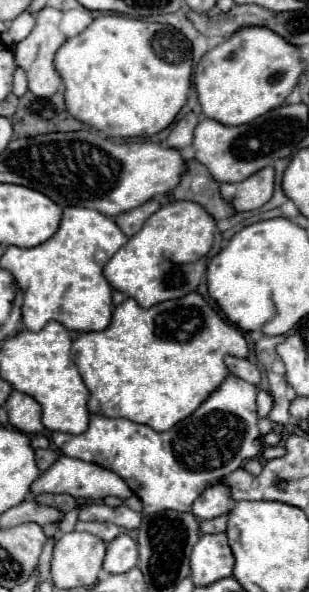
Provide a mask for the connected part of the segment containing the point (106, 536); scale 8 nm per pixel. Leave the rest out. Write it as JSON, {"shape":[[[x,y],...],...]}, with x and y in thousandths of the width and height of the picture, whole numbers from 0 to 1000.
{"shape":[[[249,882],[243,895],[282,895],[340,916],[359,916],[366,909],[379,909],[392,902],[392,892],[379,892],[379,885],[353,885],[353,882]]]}

